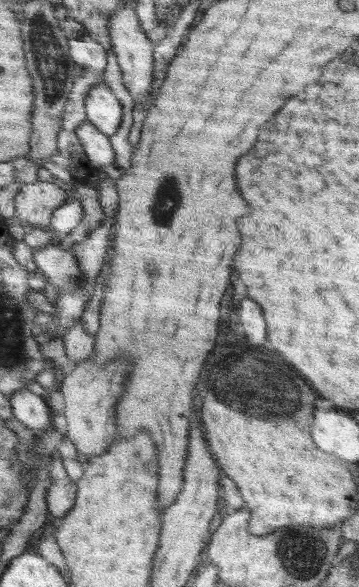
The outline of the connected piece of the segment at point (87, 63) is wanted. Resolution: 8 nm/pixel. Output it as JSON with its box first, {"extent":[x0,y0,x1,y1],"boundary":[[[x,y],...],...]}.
{"extent":[68,36,107,73],"boundary":[[[91,36],[68,39],[69,55],[78,70],[90,73],[103,72],[107,65],[106,50]]]}

